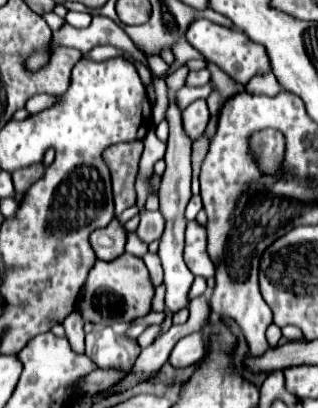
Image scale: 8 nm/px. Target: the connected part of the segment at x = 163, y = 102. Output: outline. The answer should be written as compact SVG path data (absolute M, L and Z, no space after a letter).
M149 69L154 81L156 92L156 103L152 108L152 120L155 125L158 125L164 118L168 108L167 86L164 79L157 77Z

